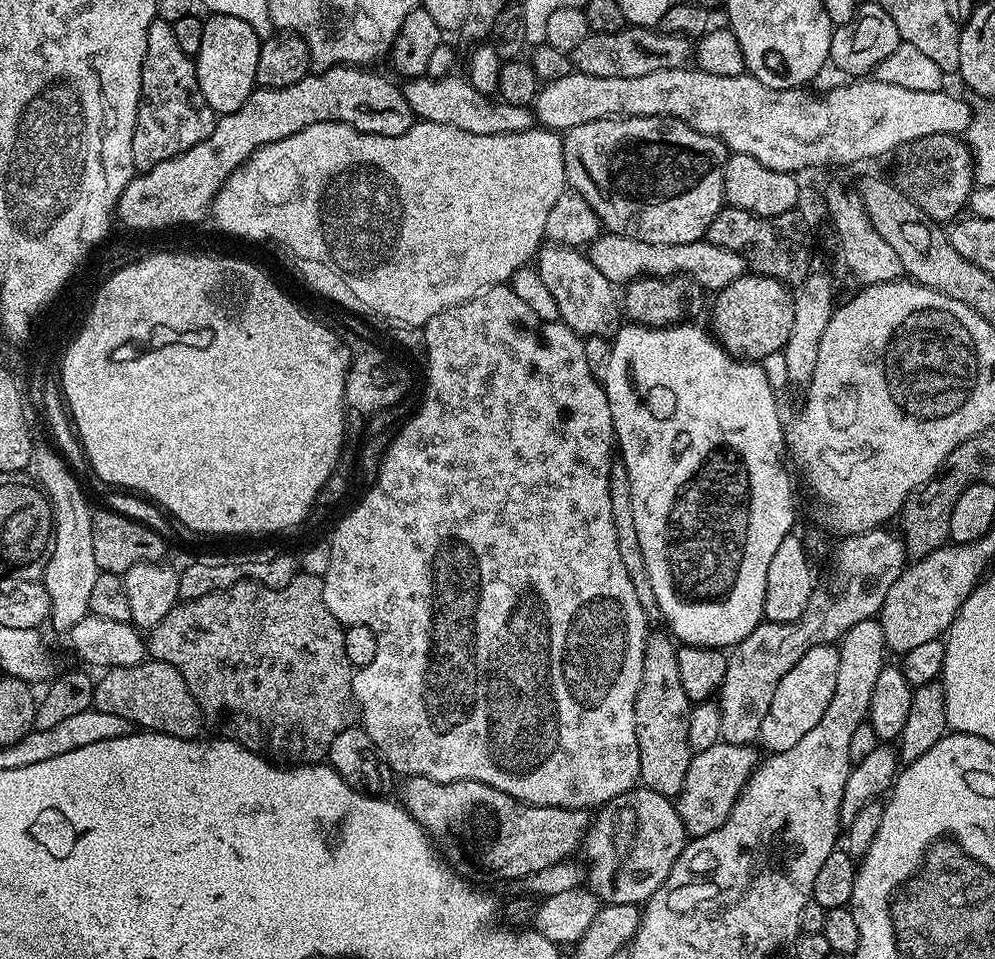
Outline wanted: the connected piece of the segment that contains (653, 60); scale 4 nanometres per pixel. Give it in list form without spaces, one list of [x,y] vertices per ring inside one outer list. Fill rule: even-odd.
[[[625,26],[612,34],[593,32],[586,38],[582,38],[579,46],[574,46],[571,52],[572,67],[582,74],[594,74],[600,78],[642,78],[642,74],[654,74],[654,70],[670,70],[671,68],[683,68],[693,59],[694,44],[687,36],[661,32],[656,28],[637,28]]]

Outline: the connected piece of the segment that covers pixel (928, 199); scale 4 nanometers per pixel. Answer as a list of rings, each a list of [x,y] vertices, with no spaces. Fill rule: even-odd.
[[[938,133],[907,145],[895,183],[931,220],[952,222],[965,211],[976,184],[976,166],[971,148],[959,135]]]

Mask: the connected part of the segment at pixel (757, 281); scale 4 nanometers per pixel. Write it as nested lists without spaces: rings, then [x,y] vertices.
[[[746,274],[734,282],[730,282],[730,286],[726,286],[720,292],[715,293],[713,300],[716,301],[713,304],[711,301],[710,304],[710,312],[712,308],[710,331],[715,336],[716,341],[730,355],[743,358],[748,362],[763,361],[765,356],[783,350],[790,338],[790,330],[794,330],[794,302],[792,297],[793,293],[790,291],[789,285],[783,284],[781,280],[775,280],[769,276]]]

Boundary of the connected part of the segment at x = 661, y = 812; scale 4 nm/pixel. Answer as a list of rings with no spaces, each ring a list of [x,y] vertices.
[[[643,786],[618,794],[595,813],[582,845],[583,859],[590,865],[590,880],[596,883],[596,899],[604,904],[643,905],[666,882],[689,839],[669,797]]]

